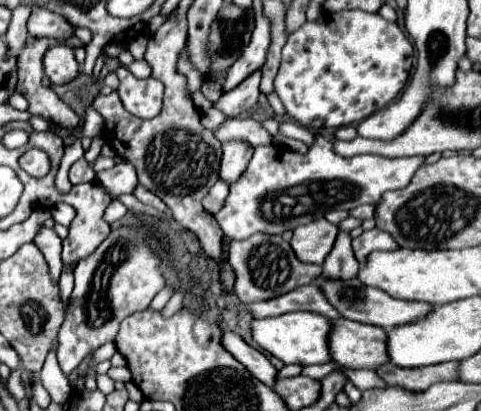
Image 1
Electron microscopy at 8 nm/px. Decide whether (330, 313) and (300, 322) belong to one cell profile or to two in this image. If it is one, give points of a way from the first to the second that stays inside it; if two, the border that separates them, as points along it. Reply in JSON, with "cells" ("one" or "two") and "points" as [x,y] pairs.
{"cells":"two","points":[[252,318],[276,317],[285,313],[292,313],[293,311],[306,311],[318,313],[320,316],[330,320]]}

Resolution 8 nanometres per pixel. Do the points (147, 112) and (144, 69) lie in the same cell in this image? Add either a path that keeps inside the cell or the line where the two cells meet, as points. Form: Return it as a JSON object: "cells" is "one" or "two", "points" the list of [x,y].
{"cells":"two","points":[[120,67],[125,67],[126,69],[129,69],[129,71],[133,73],[134,77],[137,77],[138,79],[147,79],[147,77],[151,76]]}

